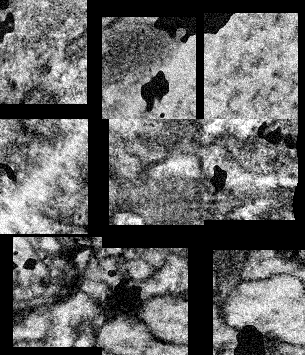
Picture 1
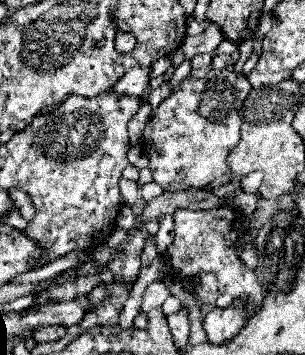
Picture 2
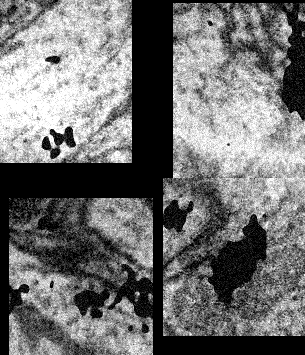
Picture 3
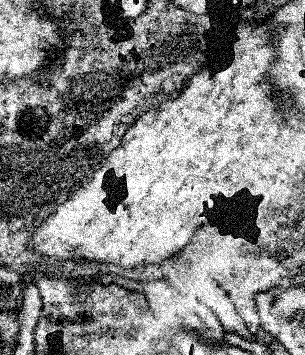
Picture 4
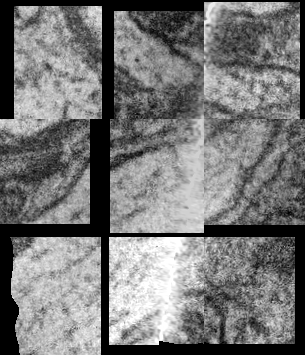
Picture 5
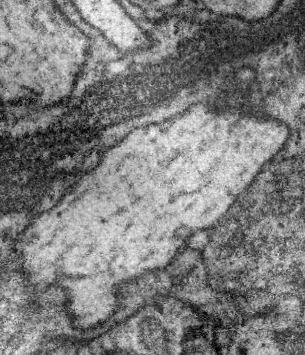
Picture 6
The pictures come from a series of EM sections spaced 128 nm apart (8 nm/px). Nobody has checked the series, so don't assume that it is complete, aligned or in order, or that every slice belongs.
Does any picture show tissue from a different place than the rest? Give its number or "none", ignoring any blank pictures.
2

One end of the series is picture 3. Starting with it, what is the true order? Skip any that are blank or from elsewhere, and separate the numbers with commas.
3, 5, 6, 4, 1

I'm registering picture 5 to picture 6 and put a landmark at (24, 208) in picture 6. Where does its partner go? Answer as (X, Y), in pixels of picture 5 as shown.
(27, 207)

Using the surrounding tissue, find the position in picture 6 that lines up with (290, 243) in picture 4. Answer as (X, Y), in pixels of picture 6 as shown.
(283, 252)

